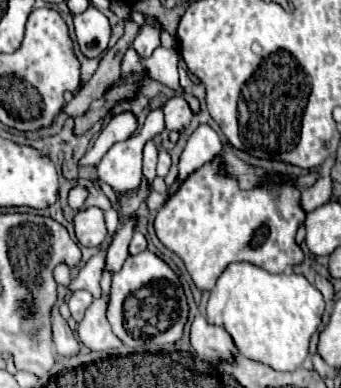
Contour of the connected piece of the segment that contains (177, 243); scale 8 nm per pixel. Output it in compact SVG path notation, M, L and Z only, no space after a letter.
M213 158L195 170L157 210L153 222L157 238L183 260L193 284L211 292L231 262L251 262L273 274L301 264L303 250L295 242L295 232L305 218L297 204L299 188L283 184L281 188L265 186L245 192L237 188L235 180L219 176L217 168L219 158Z

